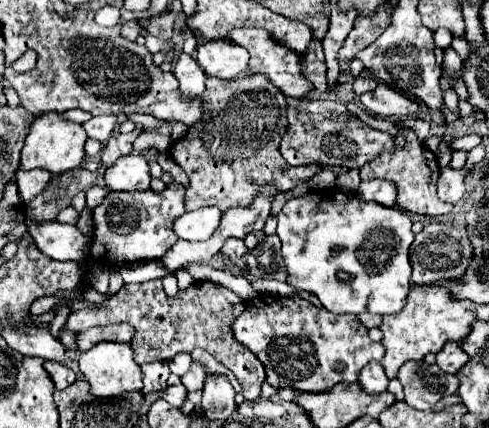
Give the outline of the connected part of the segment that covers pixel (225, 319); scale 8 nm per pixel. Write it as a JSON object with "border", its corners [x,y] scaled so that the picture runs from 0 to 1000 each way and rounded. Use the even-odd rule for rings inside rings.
{"border":[[[313,652],[301,661],[252,666],[235,689],[223,689],[207,708],[207,717],[149,727],[137,745],[133,769],[162,778],[194,759],[264,755],[276,769],[276,783],[268,792],[268,815],[284,853],[317,848],[317,843],[350,843],[362,825],[391,825],[399,811],[411,811],[481,871],[481,881],[497,904],[493,923],[501,928],[501,937],[521,937],[542,890],[542,862],[538,848],[501,806],[493,806],[481,792],[472,769],[476,750],[497,727],[501,727],[501,703],[485,694],[476,680],[436,657],[395,661],[378,680],[366,680],[358,694],[342,694],[329,652]]]}

